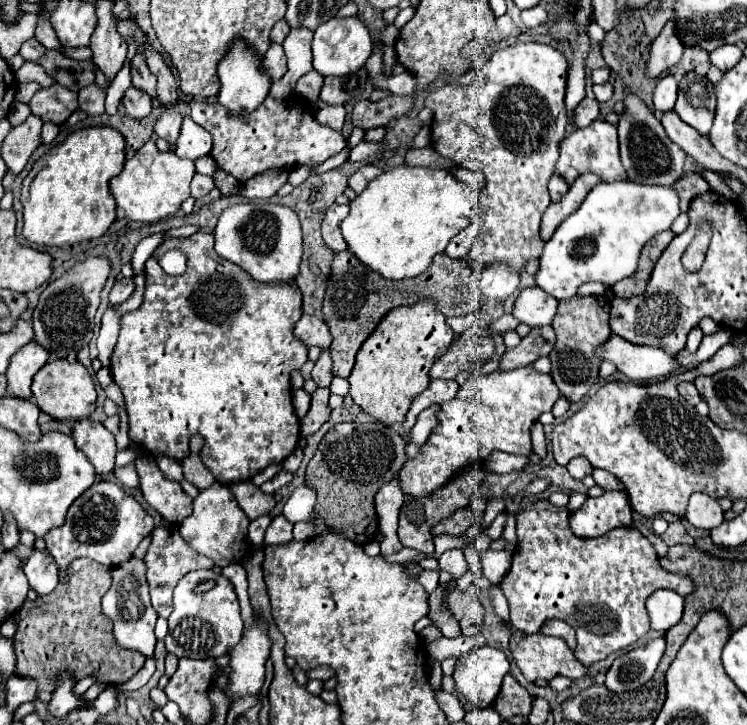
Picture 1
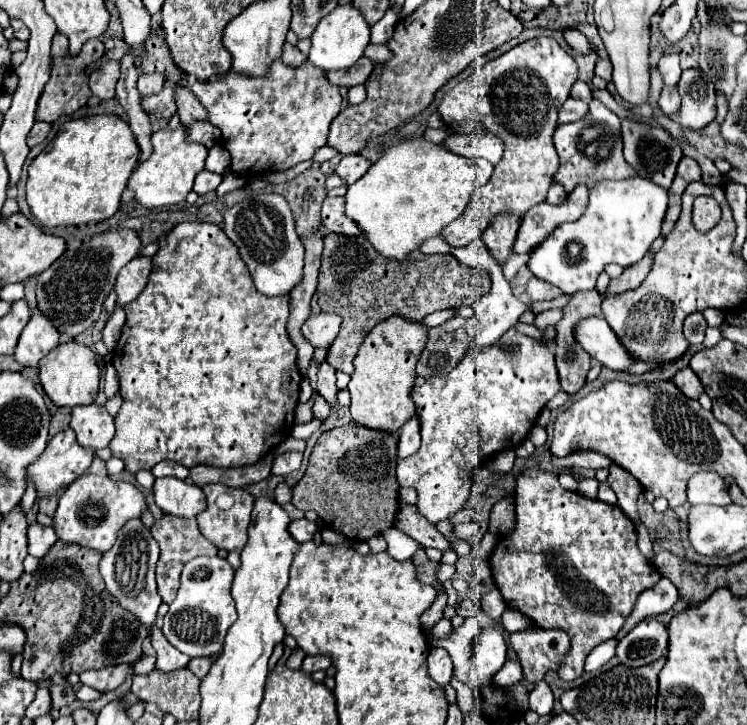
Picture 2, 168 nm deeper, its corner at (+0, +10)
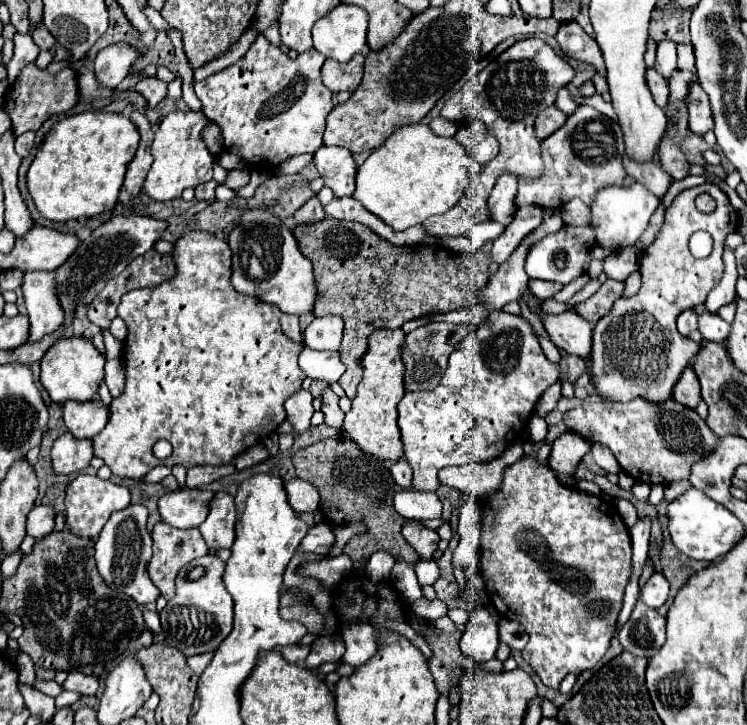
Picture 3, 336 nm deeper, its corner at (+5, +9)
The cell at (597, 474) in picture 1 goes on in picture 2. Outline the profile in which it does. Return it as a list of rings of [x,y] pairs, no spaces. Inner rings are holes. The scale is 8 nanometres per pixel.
[[[611,464],[609,466],[609,478],[607,484],[615,490],[617,494],[617,506],[633,520],[639,520],[639,512],[637,512],[637,498],[643,492],[643,486],[637,482],[637,478],[633,478],[627,470],[623,470],[621,466]]]

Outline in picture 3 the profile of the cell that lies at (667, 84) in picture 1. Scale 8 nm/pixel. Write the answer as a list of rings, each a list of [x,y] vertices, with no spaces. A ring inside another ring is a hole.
[[[658,41],[654,69],[666,79],[672,75],[672,71],[676,69],[676,43],[674,41]]]

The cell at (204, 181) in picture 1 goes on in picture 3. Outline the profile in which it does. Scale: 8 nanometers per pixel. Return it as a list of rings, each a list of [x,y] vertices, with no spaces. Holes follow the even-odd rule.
[[[208,181],[208,183],[202,183],[196,187],[196,199],[198,201],[214,201],[214,189],[216,189],[216,181]]]

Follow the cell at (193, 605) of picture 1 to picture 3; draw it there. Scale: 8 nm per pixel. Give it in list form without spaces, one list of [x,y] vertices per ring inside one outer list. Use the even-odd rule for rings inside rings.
[[[214,553],[184,565],[176,577],[176,595],[160,613],[164,641],[180,649],[186,657],[216,651],[232,631],[232,597],[222,583],[222,573],[224,563]]]

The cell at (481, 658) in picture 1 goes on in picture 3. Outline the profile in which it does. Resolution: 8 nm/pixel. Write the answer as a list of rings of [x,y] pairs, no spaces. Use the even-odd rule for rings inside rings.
[[[484,607],[470,613],[470,621],[460,639],[462,651],[476,663],[490,661],[498,649],[498,625]]]

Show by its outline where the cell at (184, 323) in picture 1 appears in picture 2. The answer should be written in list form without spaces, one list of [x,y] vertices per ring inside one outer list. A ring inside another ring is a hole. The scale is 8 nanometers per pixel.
[[[181,222],[177,224],[159,246],[157,254],[153,256],[155,270],[151,270],[151,278],[147,280],[145,290],[125,306],[127,322],[121,330],[121,338],[117,340],[117,346],[113,350],[113,366],[119,374],[121,382],[121,396],[123,406],[115,418],[115,438],[111,440],[109,448],[115,452],[117,458],[125,460],[125,470],[135,474],[137,470],[151,470],[161,460],[173,460],[187,468],[197,464],[209,464],[209,466],[221,466],[221,468],[235,468],[235,466],[247,466],[255,464],[263,454],[269,454],[275,446],[279,446],[283,440],[291,436],[293,420],[295,420],[295,406],[299,402],[299,370],[295,364],[297,350],[287,334],[287,314],[289,314],[289,302],[285,296],[263,296],[259,290],[255,290],[255,284],[251,282],[251,274],[247,274],[245,262],[239,258],[237,246],[227,238],[227,234],[215,226],[215,224],[203,224],[203,222]]]

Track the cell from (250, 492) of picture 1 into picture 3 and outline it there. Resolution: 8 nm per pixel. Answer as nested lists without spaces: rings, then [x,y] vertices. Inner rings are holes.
[[[294,479],[286,483],[288,491],[288,503],[296,513],[314,513],[318,509],[318,489],[304,481],[304,479]]]

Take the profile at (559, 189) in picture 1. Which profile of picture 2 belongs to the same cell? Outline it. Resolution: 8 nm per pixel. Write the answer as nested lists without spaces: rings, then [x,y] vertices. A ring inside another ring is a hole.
[[[551,184],[547,202],[549,202],[549,204],[561,204],[561,202],[565,202],[565,198],[567,198],[567,192],[563,190],[563,186],[559,186],[559,184]]]

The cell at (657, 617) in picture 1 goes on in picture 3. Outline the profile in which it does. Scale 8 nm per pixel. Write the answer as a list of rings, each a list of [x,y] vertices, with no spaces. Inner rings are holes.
[[[654,573],[648,583],[644,585],[642,589],[642,601],[648,605],[648,607],[654,607],[658,609],[660,605],[664,605],[664,601],[668,599],[668,581],[662,573]]]

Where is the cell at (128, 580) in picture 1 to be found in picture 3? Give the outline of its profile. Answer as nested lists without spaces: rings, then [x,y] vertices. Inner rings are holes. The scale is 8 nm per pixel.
[[[130,505],[122,511],[116,511],[114,515],[110,515],[108,523],[100,531],[100,537],[94,545],[96,565],[104,581],[112,589],[130,595],[140,605],[152,603],[160,595],[152,579],[148,577],[148,561],[152,557],[152,537],[146,531],[146,519],[148,519],[148,509],[144,505]]]

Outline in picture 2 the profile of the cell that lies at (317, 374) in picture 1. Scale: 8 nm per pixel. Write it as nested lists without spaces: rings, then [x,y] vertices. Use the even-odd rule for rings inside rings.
[[[323,362],[321,368],[319,368],[319,374],[317,374],[317,392],[329,402],[329,406],[335,406],[335,394],[337,394],[335,368],[329,366],[327,362]]]

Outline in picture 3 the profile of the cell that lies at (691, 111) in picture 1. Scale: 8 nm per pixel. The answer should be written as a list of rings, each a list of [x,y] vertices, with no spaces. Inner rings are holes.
[[[692,85],[690,87],[690,95],[688,95],[688,113],[690,113],[690,131],[696,135],[704,135],[708,131],[714,129],[714,119],[712,119],[712,111],[710,111],[710,101],[708,95],[702,91],[700,85]]]

